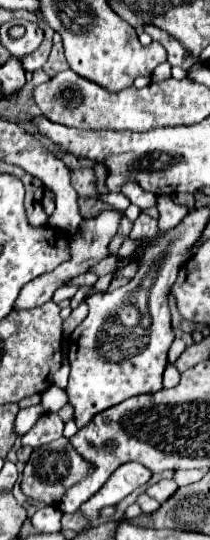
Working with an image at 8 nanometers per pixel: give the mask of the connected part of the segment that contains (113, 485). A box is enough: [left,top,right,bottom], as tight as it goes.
[81,463,153,521]

